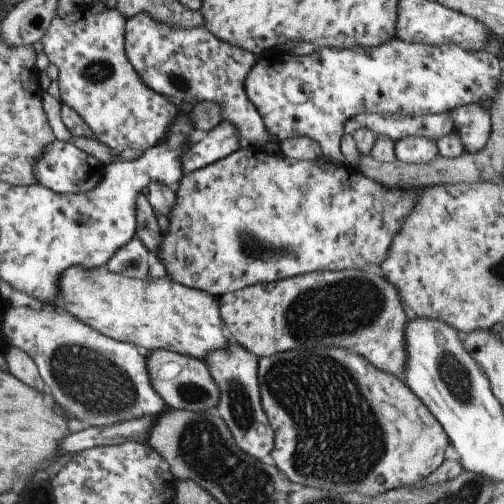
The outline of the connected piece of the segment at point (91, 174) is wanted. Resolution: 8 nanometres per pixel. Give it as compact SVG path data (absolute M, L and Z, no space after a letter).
M56 139L51 145L41 150L37 163L33 166L36 169L37 180L41 185L51 188L60 194L76 194L88 192L101 180L105 166L97 158L82 152L72 143Z

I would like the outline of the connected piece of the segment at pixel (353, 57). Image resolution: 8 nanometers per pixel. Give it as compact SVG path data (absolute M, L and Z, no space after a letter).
M398 38L392 39L390 42L384 43L382 46L375 49L333 49L330 47L322 47L316 49L312 54L308 56L297 55L288 50L277 50L276 48L268 49L263 54L260 54L255 62L255 65L248 71L244 81L244 90L248 95L249 101L256 107L258 114L263 118L266 130L271 136L271 140L283 141L287 138L294 138L297 136L307 136L315 140L318 145L321 146L321 152L325 157L328 157L335 162L344 163L344 155L340 151L340 138L344 134L344 123L349 118L356 116L360 113L401 113L406 114L438 114L448 113L455 106L465 105L468 103L476 103L476 97L481 94L482 87L490 88L494 90L499 78L501 76L501 63L500 59L491 50L482 51L467 51L463 47L458 45L450 45L445 43L444 45L425 45L422 43L409 43Z

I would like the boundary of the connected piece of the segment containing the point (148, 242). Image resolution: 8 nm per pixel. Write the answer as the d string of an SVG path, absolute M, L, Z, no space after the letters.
M142 191L138 193L136 199L136 230L135 236L152 254L157 253L162 232L158 225L155 210L150 204L148 197Z

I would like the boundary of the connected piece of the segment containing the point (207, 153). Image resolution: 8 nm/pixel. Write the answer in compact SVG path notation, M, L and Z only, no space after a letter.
M222 121L207 133L200 134L183 154L183 176L237 151L240 148L239 140L238 127L228 121Z

